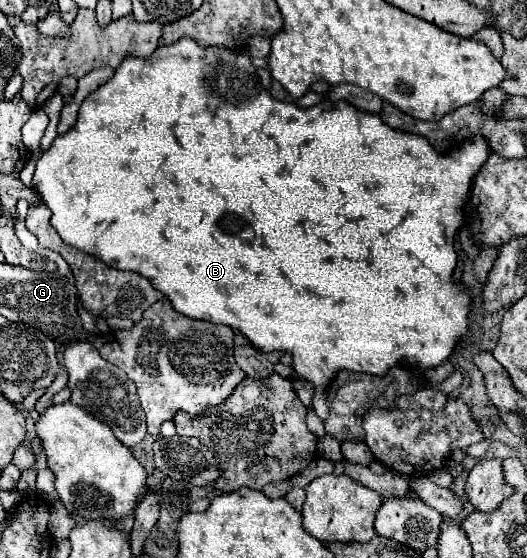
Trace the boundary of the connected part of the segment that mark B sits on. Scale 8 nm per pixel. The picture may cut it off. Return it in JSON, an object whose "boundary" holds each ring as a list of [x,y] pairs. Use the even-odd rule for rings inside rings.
{"boundary":[[[190,36],[170,46],[158,46],[148,58],[126,56],[114,76],[82,102],[76,124],[64,136],[56,136],[36,164],[32,184],[42,202],[52,210],[50,224],[66,244],[96,256],[116,270],[130,270],[148,278],[180,314],[226,324],[232,330],[244,332],[262,352],[290,352],[294,356],[294,370],[314,387],[328,385],[338,370],[382,376],[388,368],[402,364],[420,372],[440,366],[448,360],[454,344],[468,328],[470,296],[452,282],[452,272],[456,268],[453,244],[458,228],[464,223],[463,207],[470,195],[472,180],[490,156],[484,136],[476,134],[463,142],[463,146],[447,154],[436,154],[424,136],[394,130],[384,124],[380,116],[362,112],[346,100],[324,100],[312,108],[300,110],[296,104],[286,106],[274,100],[268,90],[260,86],[256,66],[250,62],[248,54],[216,46],[204,48]]]}

